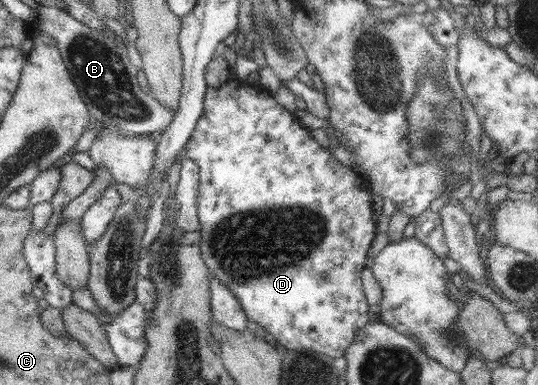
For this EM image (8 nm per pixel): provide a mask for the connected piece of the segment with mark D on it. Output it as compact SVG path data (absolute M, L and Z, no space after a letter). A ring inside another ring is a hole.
M236 77L228 80L220 87L208 87L203 112L197 121L194 133L186 142L185 156L198 164L199 186L197 189L197 214L200 222L200 253L202 261L208 266L209 273L229 289L240 302L247 319L255 321L271 333L277 343L287 350L309 349L318 351L333 358L345 355L347 347L370 320L367 302L361 280L367 261L370 243L377 234L377 224L373 220L371 183L356 170L344 166L326 148L314 140L311 130L306 128L295 113L286 110L277 103L274 96L260 85L240 80Z

